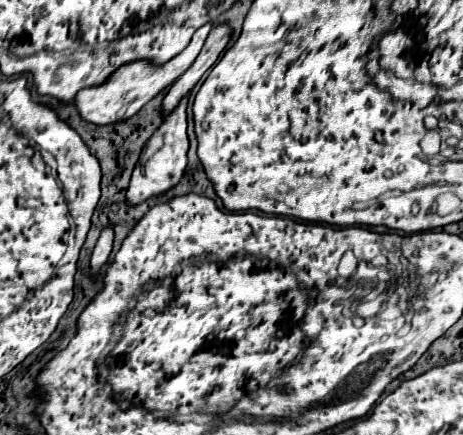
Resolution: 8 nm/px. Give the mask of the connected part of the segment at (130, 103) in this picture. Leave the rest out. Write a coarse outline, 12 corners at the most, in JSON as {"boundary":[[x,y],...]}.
{"boundary":[[211,27],[159,65],[125,65],[75,101],[85,121],[127,121],[199,55]]}

